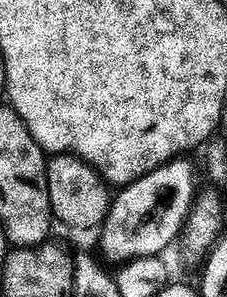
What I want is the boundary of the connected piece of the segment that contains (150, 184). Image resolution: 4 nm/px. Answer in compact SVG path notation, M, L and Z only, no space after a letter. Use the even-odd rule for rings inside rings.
M179 158L170 160L167 164L141 176L130 184L121 185L113 193L110 201L110 209L104 218L100 231L97 233L98 244L102 247L102 252L110 260L125 262L135 260L141 256L156 256L165 253L165 248L170 243L177 241L180 231L186 221L186 215L190 211L196 195L194 188L194 168L189 164L189 159Z

